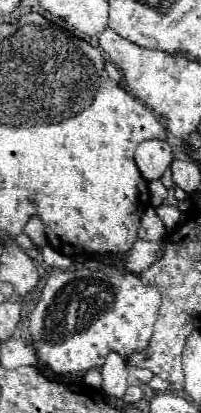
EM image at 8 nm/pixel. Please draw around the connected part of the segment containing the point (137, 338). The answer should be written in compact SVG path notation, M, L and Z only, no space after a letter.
M94 268L54 270L46 280L40 302L30 314L32 344L36 348L38 358L54 374L86 372L92 368L100 368L108 352L120 352L124 358L128 358L132 352L146 348L152 336L158 308L160 308L160 292L152 286L142 284L142 280L132 272L116 274L110 270L94 270Z

